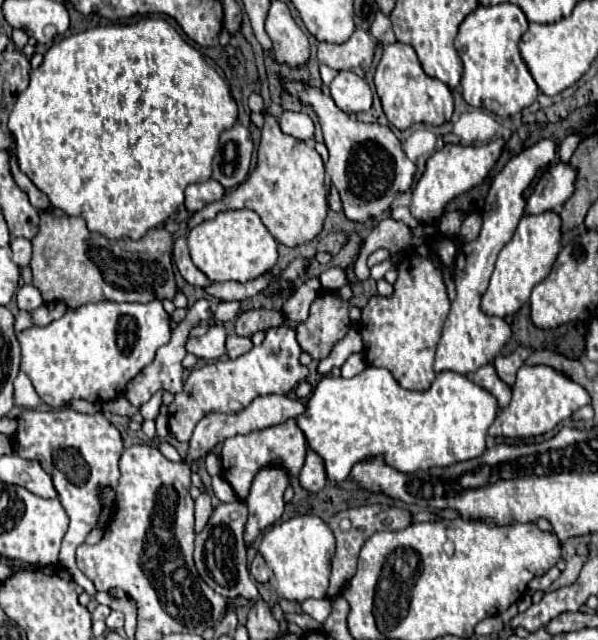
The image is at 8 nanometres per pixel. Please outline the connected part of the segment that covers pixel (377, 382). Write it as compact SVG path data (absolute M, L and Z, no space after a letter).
M369 365L351 379L331 375L323 377L307 403L305 415L297 417L297 425L305 433L309 449L323 457L327 477L343 483L347 481L351 467L371 455L385 455L385 463L401 473L413 473L429 467L447 467L473 459L485 451L487 429L493 423L497 411L497 399L461 373L441 371L427 391L407 391L387 369Z

